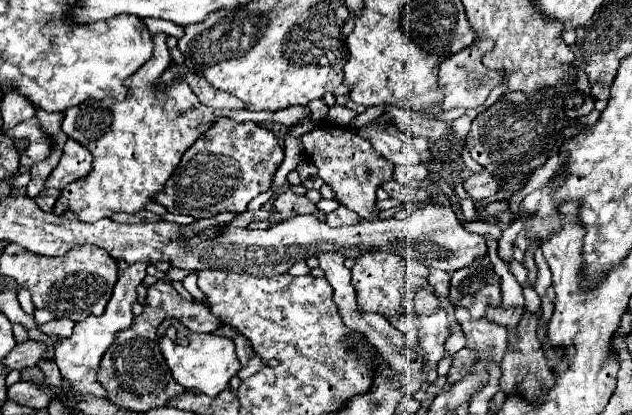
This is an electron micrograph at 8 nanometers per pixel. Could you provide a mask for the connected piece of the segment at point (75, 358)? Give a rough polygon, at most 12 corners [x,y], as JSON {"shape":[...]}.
{"shape":[[119,263],[103,315],[55,351],[65,389],[105,397],[99,363],[129,329],[147,263]]}

